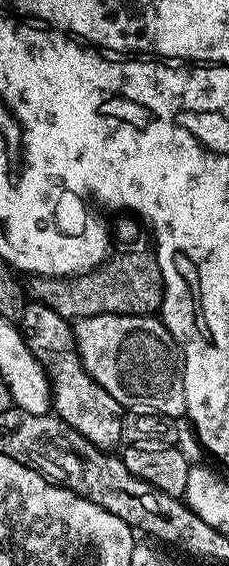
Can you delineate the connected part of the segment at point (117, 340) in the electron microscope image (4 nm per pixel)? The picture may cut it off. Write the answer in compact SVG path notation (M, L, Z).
M100 314L92 318L84 318L77 321L73 325L74 341L78 347L78 353L82 359L84 370L97 382L100 386L104 386L104 390L108 390L108 394L112 394L112 398L116 398L116 402L122 404L123 409L130 412L143 412L144 414L160 414L161 416L173 416L182 418L186 416L186 399L184 398L184 360L182 359L182 347L174 340L173 334L167 330L165 324L157 315L152 316L125 316L124 314Z

